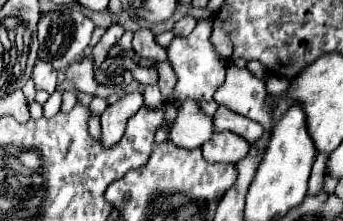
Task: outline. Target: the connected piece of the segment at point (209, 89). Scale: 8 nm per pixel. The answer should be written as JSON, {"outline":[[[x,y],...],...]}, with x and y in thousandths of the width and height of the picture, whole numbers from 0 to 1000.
{"outline":[[[586,90],[574,100],[569,136],[539,163],[539,172],[504,172],[504,190],[487,217],[487,271],[499,281],[510,335],[516,335],[516,389],[493,443],[493,462],[504,480],[528,480],[534,452],[563,452],[563,462],[609,462],[627,425],[627,398],[644,389],[644,371],[656,362],[656,290],[633,262],[633,244],[621,244],[621,208],[609,190],[609,154],[615,154],[615,90]]]}

